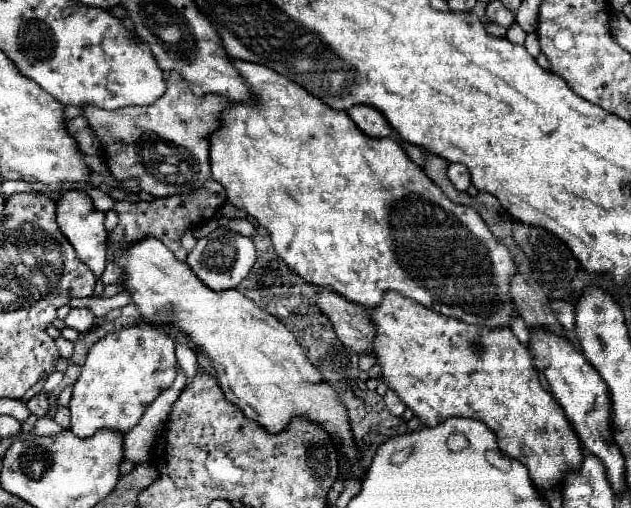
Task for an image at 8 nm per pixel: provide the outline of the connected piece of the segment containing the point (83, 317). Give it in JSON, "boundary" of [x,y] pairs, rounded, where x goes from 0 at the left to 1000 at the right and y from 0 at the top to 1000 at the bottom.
{"boundary":[[[113,606],[113,614],[103,626],[103,638],[119,646],[122,654],[138,654],[147,642],[151,618],[144,606]]]}

